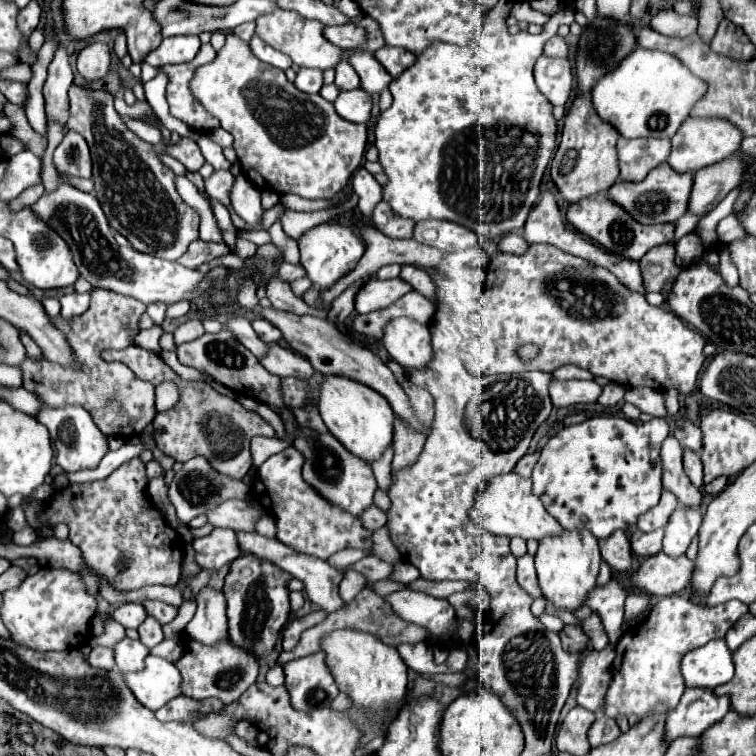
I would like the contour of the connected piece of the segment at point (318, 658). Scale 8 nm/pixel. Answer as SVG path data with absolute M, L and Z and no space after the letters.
M322 651L286 663L284 675L292 705L300 711L330 707L338 695L338 685L324 663Z

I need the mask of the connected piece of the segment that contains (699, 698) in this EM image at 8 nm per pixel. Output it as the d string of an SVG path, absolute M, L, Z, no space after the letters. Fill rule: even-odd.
M686 689L678 707L666 717L664 741L698 737L730 711L730 699L716 697L710 689Z

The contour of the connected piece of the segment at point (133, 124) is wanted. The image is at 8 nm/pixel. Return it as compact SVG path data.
M128 119L126 121L128 129L132 129L138 137L142 137L144 141L148 143L172 143L172 139L164 139L164 135L160 133L158 127L152 127L152 125L146 125L144 121L134 121L134 119Z

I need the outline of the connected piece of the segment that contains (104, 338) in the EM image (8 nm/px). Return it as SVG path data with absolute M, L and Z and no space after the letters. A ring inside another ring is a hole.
M94 287L90 309L82 317L76 317L72 321L64 321L60 317L52 319L54 325L66 333L78 363L82 365L82 371L60 367L56 363L50 363L48 359L32 361L30 357L26 357L26 361L20 365L20 369L24 371L24 387L36 393L44 403L50 403L52 407L54 405L84 407L104 435L120 435L120 437L138 435L148 423L152 423L156 415L154 387L146 381L136 381L134 373L128 373L126 377L124 373L127 366L118 361L106 363L102 359L102 351L110 347L132 345L132 339L124 327L132 325L138 331L138 317L144 311L146 305L138 303L138 299L130 299L128 295L118 295L102 287Z

